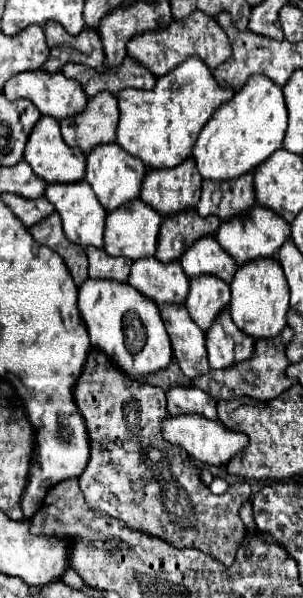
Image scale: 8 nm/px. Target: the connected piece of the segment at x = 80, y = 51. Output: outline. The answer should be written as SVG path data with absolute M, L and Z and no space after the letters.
M49 21L45 25L45 37L51 49L51 55L45 61L43 71L59 73L63 65L71 61L71 63L87 65L97 73L103 73L105 53L103 53L99 33L91 33L89 29L85 29L79 37L71 37L69 33L63 33L61 25L55 25L55 21Z

